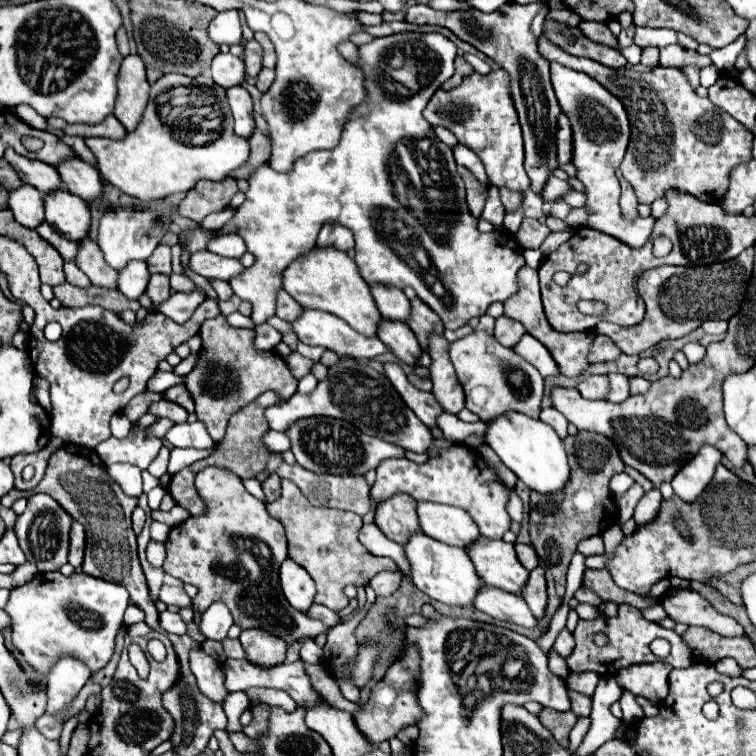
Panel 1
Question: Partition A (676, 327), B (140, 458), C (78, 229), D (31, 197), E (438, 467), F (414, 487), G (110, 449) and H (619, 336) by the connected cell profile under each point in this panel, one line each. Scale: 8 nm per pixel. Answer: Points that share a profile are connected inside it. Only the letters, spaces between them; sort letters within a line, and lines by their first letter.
A H
B G
C
D
E F

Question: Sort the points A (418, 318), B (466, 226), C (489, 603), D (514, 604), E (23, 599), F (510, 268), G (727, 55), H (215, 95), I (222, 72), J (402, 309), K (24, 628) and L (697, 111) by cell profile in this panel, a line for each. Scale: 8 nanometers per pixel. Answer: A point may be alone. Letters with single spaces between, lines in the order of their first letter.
A
B F
C D
E K
G
H
I
J
L

